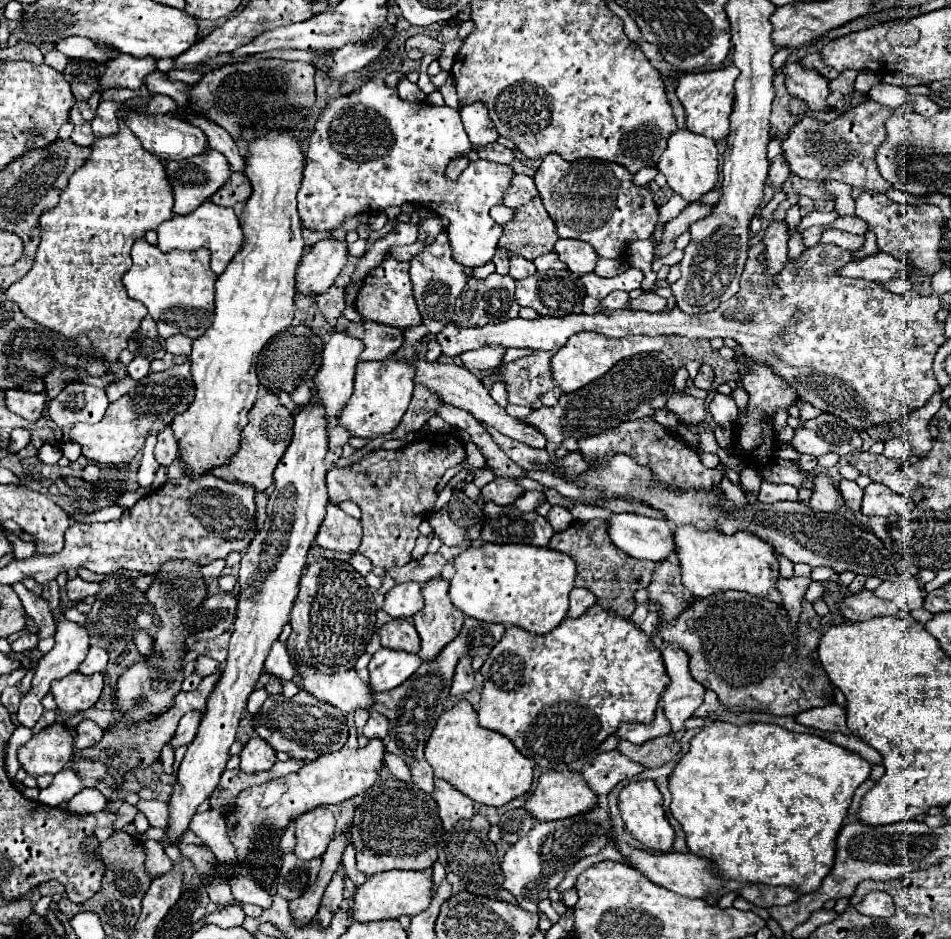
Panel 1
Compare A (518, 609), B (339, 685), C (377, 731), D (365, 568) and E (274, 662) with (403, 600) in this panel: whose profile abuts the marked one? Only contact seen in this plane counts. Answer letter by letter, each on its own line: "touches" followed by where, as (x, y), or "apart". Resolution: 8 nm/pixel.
A: apart
B: apart
C: apart
D: apart
E: apart

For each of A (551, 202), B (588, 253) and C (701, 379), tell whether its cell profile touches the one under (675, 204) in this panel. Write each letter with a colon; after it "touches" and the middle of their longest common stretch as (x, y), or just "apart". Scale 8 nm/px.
A: touches (655, 221)
B: apart
C: apart

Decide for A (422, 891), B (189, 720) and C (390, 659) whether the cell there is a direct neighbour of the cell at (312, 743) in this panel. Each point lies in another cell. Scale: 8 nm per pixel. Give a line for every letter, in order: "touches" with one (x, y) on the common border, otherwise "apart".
A: apart
B: apart
C: apart

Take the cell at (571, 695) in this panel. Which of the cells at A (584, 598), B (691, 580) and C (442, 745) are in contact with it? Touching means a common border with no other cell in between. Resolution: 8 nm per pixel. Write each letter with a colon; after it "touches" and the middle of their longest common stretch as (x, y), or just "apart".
A: touches (582, 613)
B: apart
C: touches (505, 737)

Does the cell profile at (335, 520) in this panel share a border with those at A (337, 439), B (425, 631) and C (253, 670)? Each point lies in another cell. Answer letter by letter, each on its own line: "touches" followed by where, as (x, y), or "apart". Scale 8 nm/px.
A: apart
B: apart
C: touches (321, 522)

